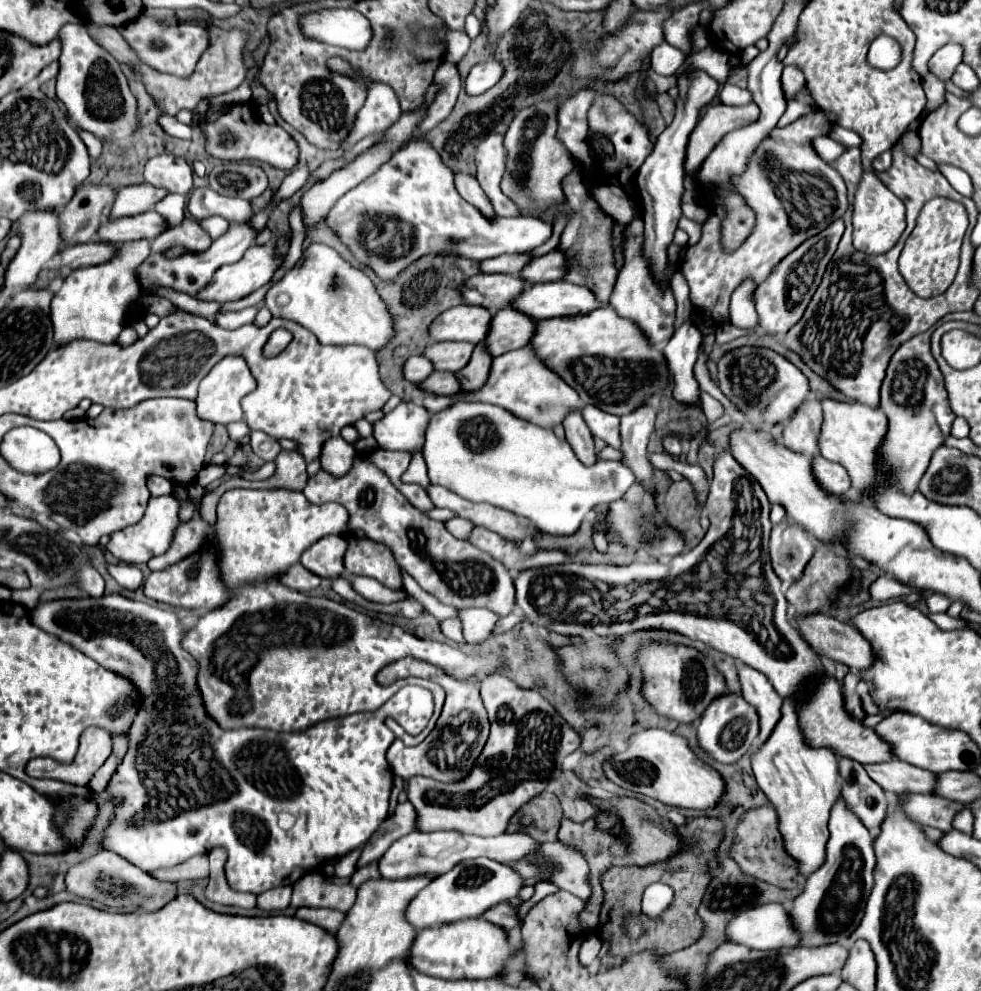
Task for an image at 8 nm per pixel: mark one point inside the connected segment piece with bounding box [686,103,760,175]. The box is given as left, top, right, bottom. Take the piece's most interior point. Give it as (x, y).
(718, 120)

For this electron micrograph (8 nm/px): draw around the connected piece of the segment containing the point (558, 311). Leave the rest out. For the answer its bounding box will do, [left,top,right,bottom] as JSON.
[510,281,598,321]

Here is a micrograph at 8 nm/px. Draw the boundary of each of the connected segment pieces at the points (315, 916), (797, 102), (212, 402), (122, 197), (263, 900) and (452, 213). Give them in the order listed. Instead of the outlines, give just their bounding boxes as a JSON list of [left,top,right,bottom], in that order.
[[296,907,346,935],[780,87,816,127],[196,355,256,423],[110,183,168,217],[257,885,292,912],[326,63,552,281]]

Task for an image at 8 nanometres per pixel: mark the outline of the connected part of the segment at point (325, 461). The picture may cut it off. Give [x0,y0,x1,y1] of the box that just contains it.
[320,437,356,477]

